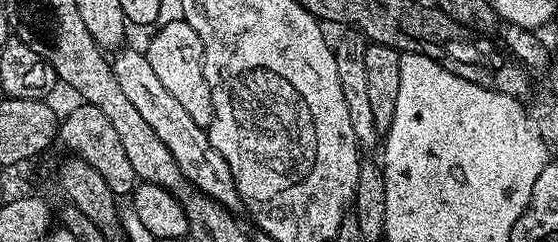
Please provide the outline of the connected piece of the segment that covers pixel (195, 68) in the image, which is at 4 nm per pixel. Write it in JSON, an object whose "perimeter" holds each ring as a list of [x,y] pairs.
{"perimeter":[[[184,20],[169,23],[156,31],[158,34],[149,42],[149,50],[144,51],[145,58],[151,64],[155,76],[163,83],[163,88],[179,100],[179,105],[195,120],[195,124],[208,127],[213,119],[213,105],[211,104],[211,88],[203,76],[203,44]]]}

